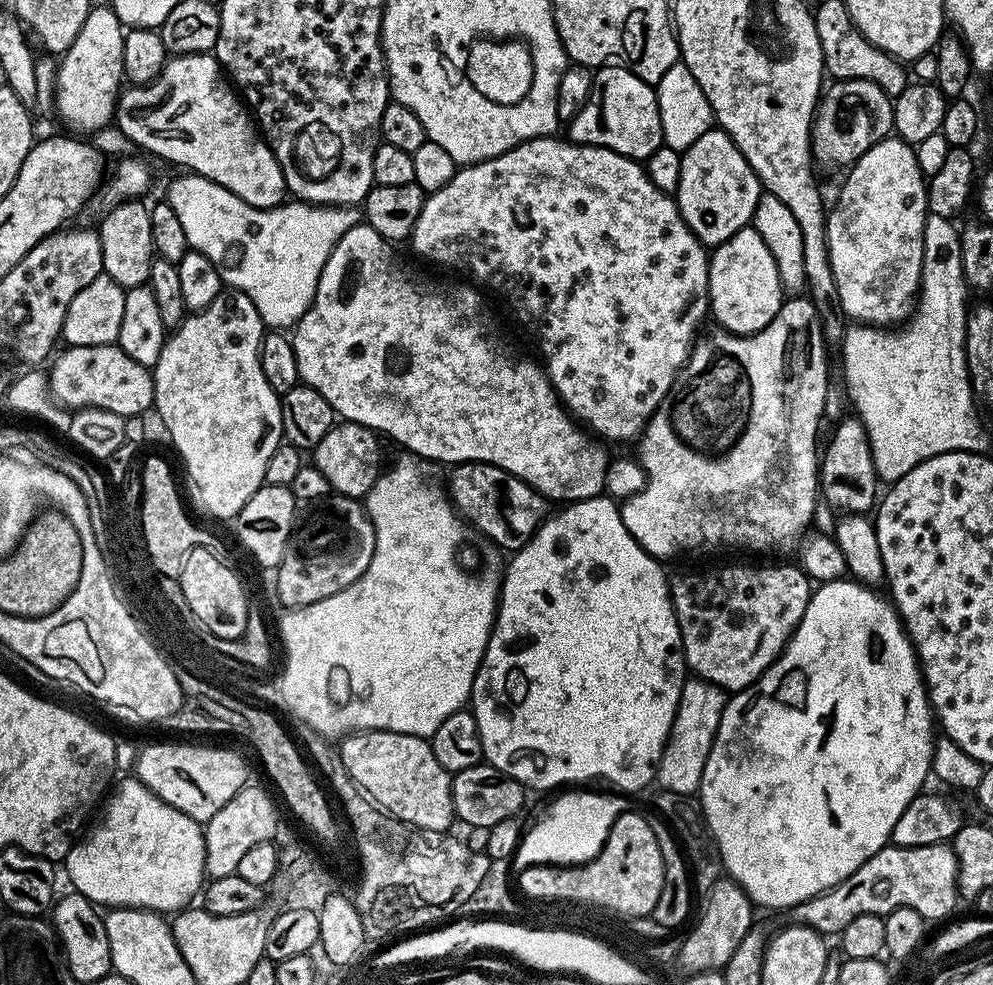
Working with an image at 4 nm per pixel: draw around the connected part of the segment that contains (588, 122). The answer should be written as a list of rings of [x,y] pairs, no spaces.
[[[617,64],[595,69],[590,98],[578,114],[567,121],[567,139],[573,144],[593,144],[609,148],[631,160],[646,162],[664,144],[660,111],[653,85],[642,82],[638,74]]]

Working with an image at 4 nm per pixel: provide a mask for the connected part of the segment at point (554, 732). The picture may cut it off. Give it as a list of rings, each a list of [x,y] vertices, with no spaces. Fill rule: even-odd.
[[[601,494],[589,500],[569,503],[560,513],[549,515],[534,535],[502,572],[500,599],[496,610],[496,623],[488,640],[488,649],[480,663],[480,669],[472,683],[470,711],[478,722],[478,734],[482,742],[484,760],[516,779],[525,789],[556,788],[559,784],[572,786],[575,780],[592,780],[601,776],[612,784],[617,784],[625,793],[636,792],[653,783],[656,766],[659,764],[672,723],[678,710],[682,686],[686,679],[684,647],[680,641],[680,627],[676,621],[676,611],[672,605],[670,580],[662,569],[661,561],[651,556],[641,544],[626,530],[620,517],[620,504],[612,501],[608,494]]]

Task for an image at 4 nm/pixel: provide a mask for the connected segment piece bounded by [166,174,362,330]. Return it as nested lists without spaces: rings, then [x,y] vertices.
[[[180,174],[168,188],[166,202],[174,206],[174,214],[182,222],[186,242],[193,252],[206,254],[218,270],[222,282],[229,289],[246,294],[258,310],[261,320],[272,330],[291,329],[306,314],[316,297],[318,278],[326,266],[326,258],[334,250],[338,238],[350,230],[350,226],[361,223],[362,216],[355,207],[335,204],[305,204],[285,202],[277,208],[255,208],[238,194],[226,190],[221,184],[195,174]]]

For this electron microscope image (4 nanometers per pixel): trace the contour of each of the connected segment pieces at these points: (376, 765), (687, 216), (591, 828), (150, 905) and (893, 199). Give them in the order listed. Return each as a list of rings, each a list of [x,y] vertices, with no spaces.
[[[369,730],[349,734],[339,741],[344,769],[385,812],[415,828],[448,832],[454,824],[452,776],[434,758],[431,743],[423,736]]]
[[[714,126],[684,149],[680,161],[682,178],[678,178],[674,199],[686,226],[690,226],[702,243],[721,244],[752,224],[752,215],[762,195],[760,179],[750,170],[750,162],[742,158],[742,150],[738,150],[727,132]]]
[[[568,790],[565,792],[568,792],[565,794],[565,796],[560,796],[557,798],[556,801],[552,804],[552,809],[549,810],[548,813],[545,814],[544,817],[541,818],[540,821],[537,822],[536,825],[533,826],[532,829],[525,831],[523,833],[522,839],[520,843],[517,845],[514,855],[514,864],[516,862],[517,869],[523,870],[526,868],[533,868],[535,864],[551,864],[553,866],[575,866],[577,864],[587,864],[588,861],[592,860],[599,854],[599,852],[602,850],[602,846],[606,842],[606,838],[610,834],[610,830],[614,826],[614,822],[618,819],[620,816],[620,813],[625,811],[626,804],[624,804],[625,797],[623,795],[620,796],[599,796],[596,792],[572,792],[576,790]]]
[[[129,778],[118,784],[115,785],[116,793],[107,797],[108,809],[100,825],[89,834],[85,844],[73,843],[62,861],[62,867],[68,871],[71,887],[97,906],[108,904],[109,909],[143,908],[169,914],[175,908],[190,903],[192,895],[196,891],[197,895],[205,883],[204,863],[208,861],[208,848],[204,844],[201,821],[162,802],[141,780]]]
[[[893,134],[887,140],[878,142],[862,154],[856,163],[847,169],[848,177],[840,188],[840,201],[836,209],[828,212],[828,257],[834,270],[834,282],[838,282],[838,298],[842,302],[842,310],[849,321],[860,326],[900,326],[911,317],[914,311],[914,301],[920,291],[920,275],[922,274],[922,258],[924,257],[924,222],[930,213],[928,210],[928,185],[922,170],[918,166],[916,149],[913,145]]]

